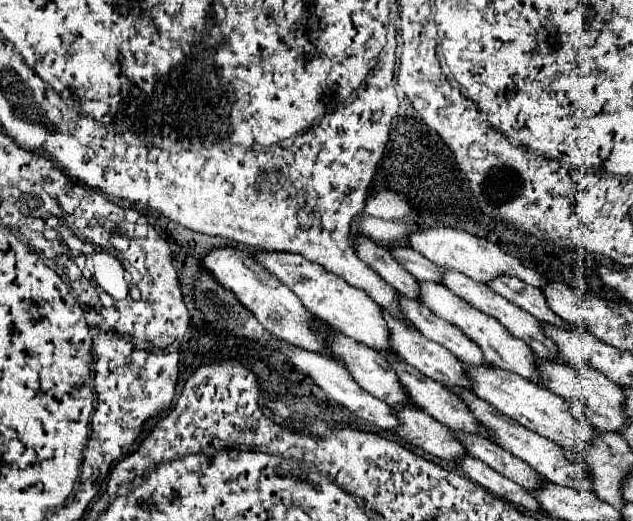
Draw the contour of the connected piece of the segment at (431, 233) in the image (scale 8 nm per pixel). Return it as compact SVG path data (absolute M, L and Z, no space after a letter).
M429 228L429 230L421 230L411 234L411 248L417 250L419 254L423 254L425 258L429 258L433 264L437 264L443 270L457 270L461 274L465 274L467 278L479 282L479 284L489 284L493 278L499 278L503 274L507 276L515 276L523 282L527 282L529 286L541 288L547 284L547 278L537 274L531 268L525 268L517 258L505 254L499 246L477 238L465 230L455 230L455 228Z

